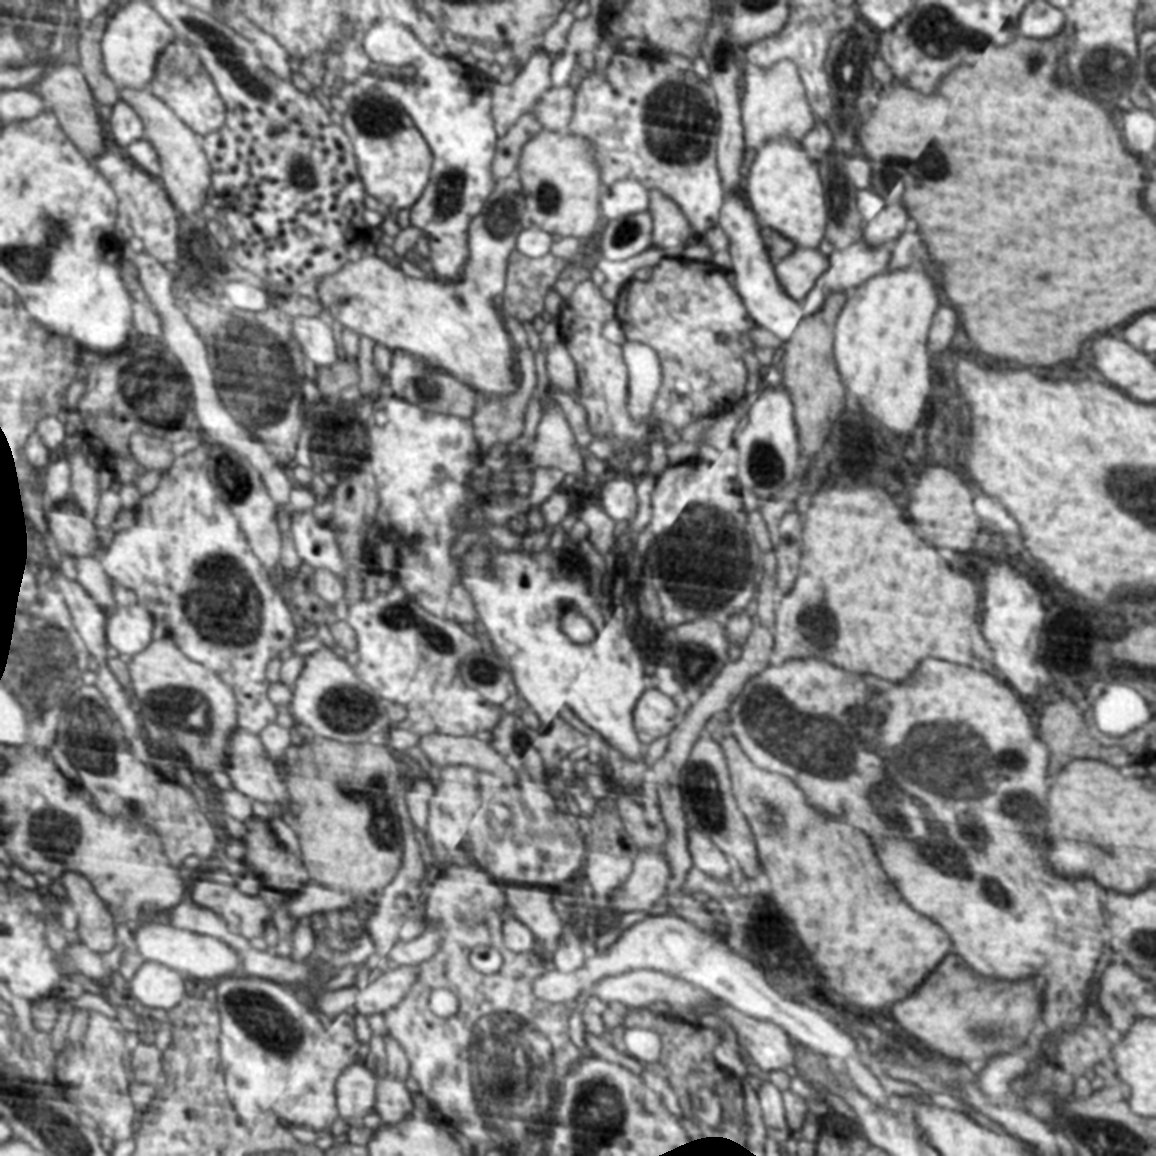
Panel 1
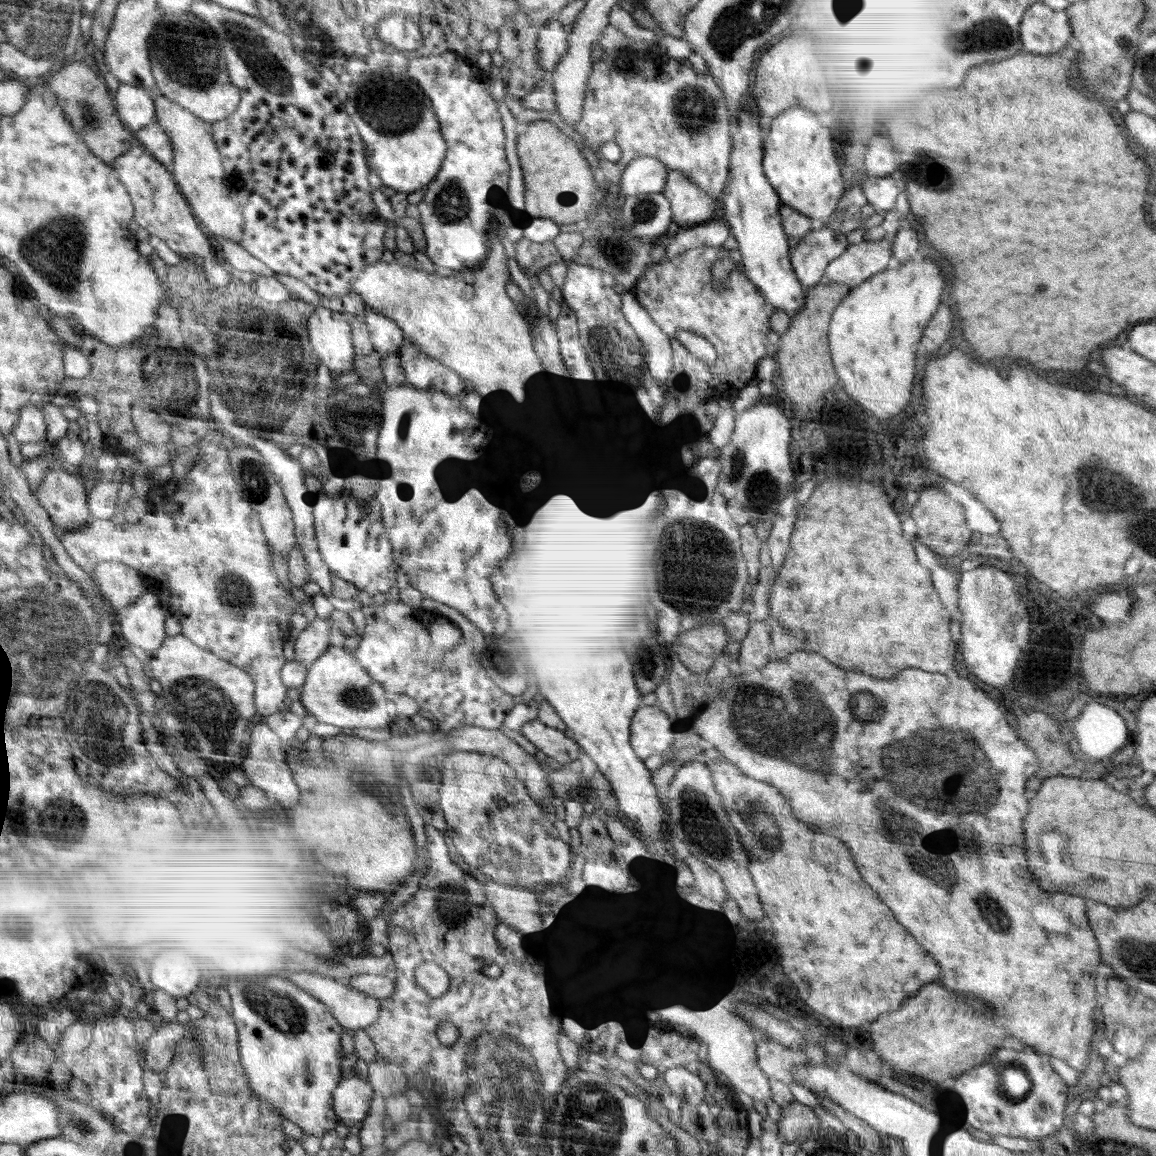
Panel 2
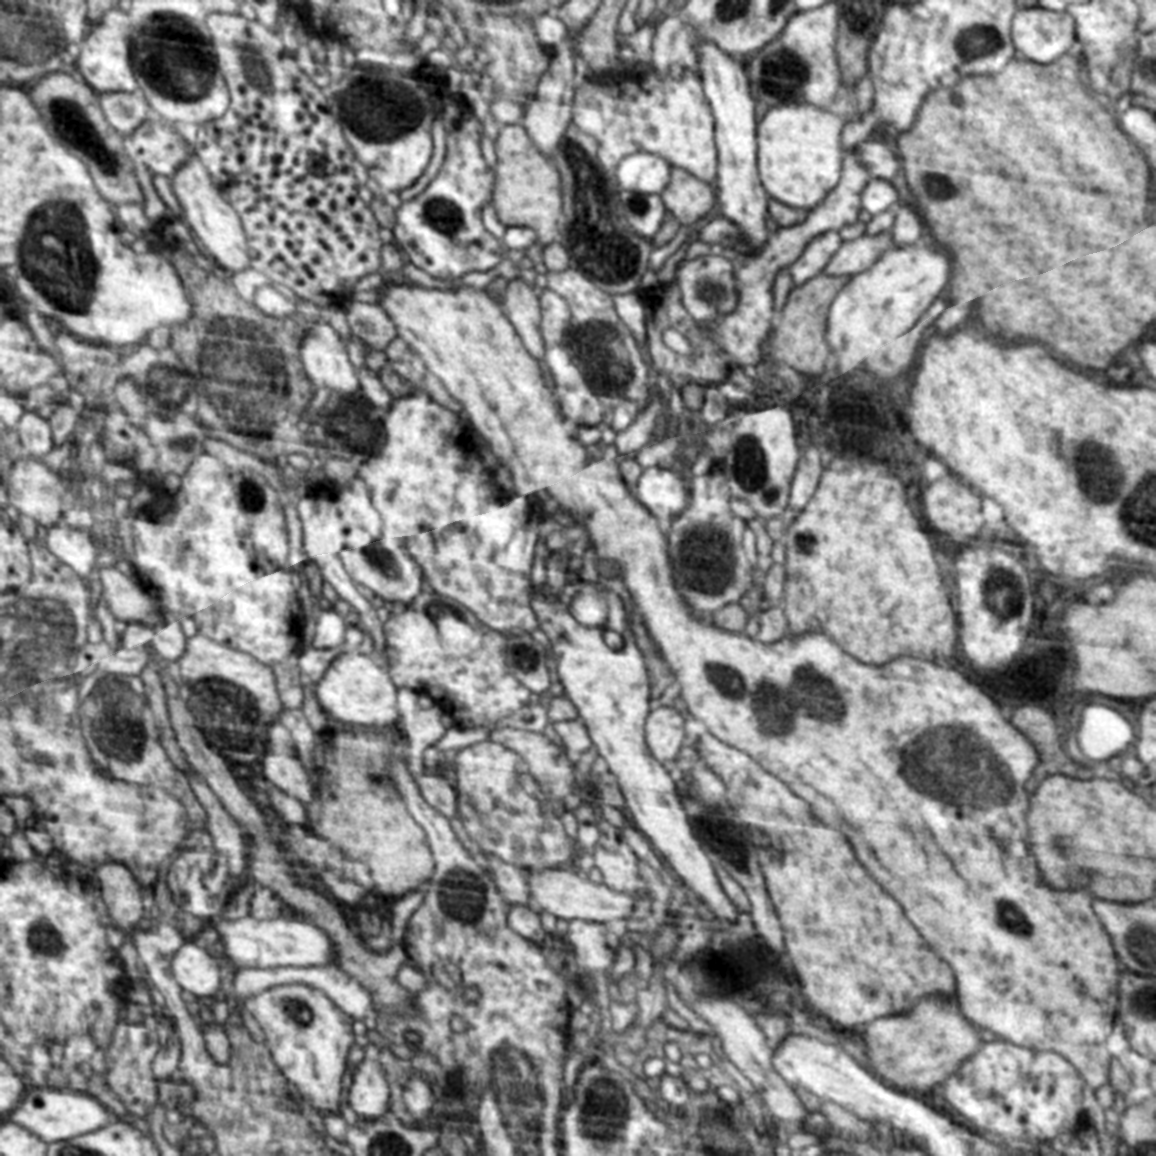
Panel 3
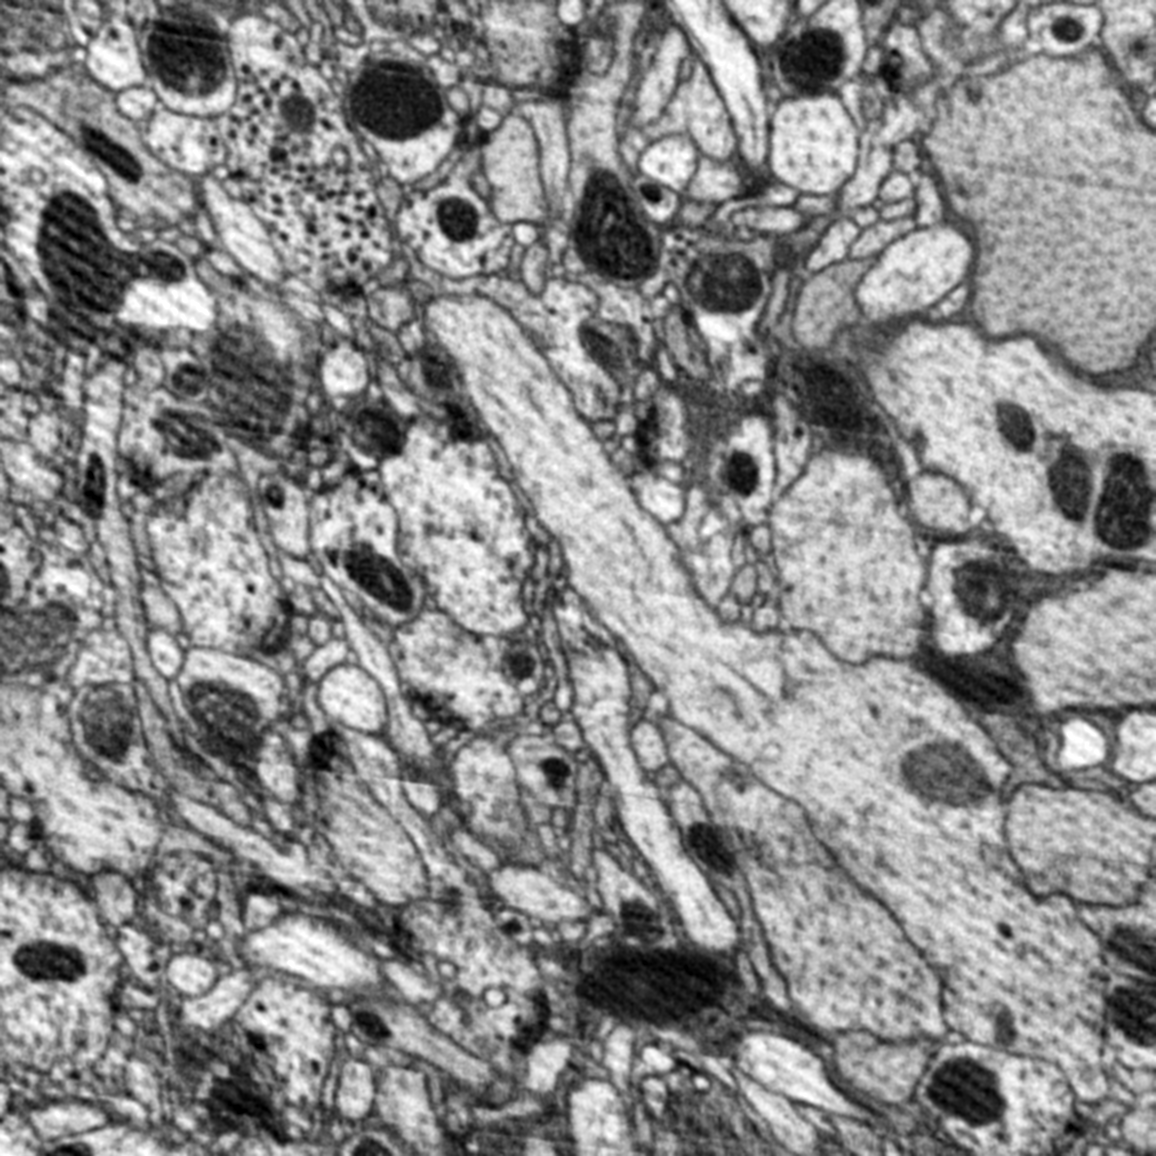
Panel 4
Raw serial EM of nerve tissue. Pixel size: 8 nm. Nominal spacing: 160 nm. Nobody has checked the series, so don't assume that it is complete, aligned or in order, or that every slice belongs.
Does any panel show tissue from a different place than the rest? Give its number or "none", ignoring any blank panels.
none

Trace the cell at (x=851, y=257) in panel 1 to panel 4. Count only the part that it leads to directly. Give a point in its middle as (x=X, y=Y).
(x=872, y=242)

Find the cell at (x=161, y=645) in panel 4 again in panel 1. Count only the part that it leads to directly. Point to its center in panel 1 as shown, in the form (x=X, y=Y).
(x=130, y=631)

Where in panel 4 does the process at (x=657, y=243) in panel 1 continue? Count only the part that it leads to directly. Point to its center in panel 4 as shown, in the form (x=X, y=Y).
(x=716, y=181)

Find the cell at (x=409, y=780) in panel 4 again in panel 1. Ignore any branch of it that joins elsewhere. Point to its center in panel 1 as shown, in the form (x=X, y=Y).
(x=418, y=798)

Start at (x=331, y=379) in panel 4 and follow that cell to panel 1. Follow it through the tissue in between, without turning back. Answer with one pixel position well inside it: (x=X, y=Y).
(x=316, y=336)

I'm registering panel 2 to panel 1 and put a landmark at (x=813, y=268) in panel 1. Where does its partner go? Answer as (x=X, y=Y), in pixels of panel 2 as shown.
(x=821, y=256)

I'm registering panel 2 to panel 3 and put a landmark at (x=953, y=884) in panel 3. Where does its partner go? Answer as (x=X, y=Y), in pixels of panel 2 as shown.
(x=941, y=889)

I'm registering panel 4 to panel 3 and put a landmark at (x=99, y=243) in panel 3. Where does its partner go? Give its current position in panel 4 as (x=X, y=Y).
(x=111, y=238)

